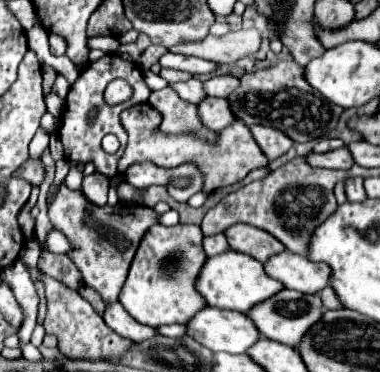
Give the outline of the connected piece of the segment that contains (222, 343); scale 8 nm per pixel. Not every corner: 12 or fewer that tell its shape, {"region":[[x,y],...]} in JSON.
{"region":[[210,305],[186,335],[232,355],[260,339],[248,317]]}

